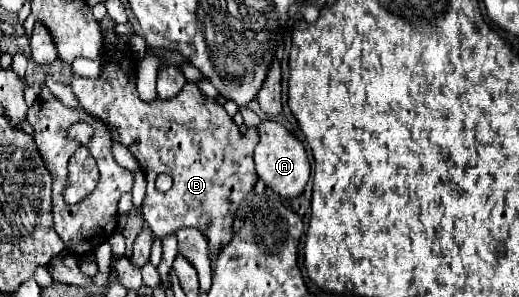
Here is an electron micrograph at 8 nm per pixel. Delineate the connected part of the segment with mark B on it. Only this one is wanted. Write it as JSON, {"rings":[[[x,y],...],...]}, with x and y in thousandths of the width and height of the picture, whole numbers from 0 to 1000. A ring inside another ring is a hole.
{"rings":[[[210,202],[191,263],[141,256],[137,296],[156,357],[222,418],[233,478],[256,512],[283,599],[281,660],[272,721],[295,785],[312,805],[343,768],[383,768],[403,815],[403,862],[414,862],[449,801],[449,734],[476,646],[491,633],[495,586],[487,505],[499,478],[499,438],[461,444],[430,357],[395,330],[380,283],[356,283],[329,337],[276,343],[260,303],[260,215],[252,202]],[[306,586],[333,599],[333,633],[310,653],[299,613]]]}

